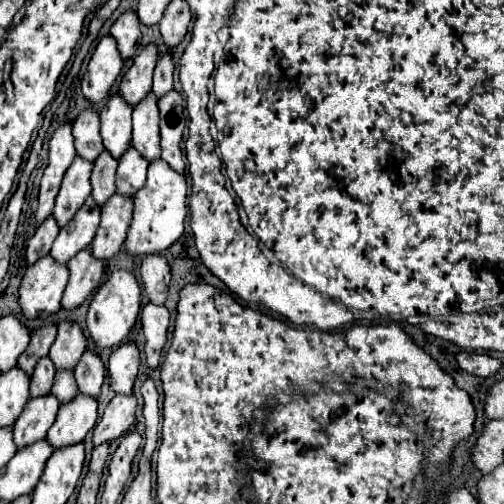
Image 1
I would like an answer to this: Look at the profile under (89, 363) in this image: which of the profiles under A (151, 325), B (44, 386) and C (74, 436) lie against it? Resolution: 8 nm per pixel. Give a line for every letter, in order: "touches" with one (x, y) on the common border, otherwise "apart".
A: apart
B: apart
C: touches (88, 394)

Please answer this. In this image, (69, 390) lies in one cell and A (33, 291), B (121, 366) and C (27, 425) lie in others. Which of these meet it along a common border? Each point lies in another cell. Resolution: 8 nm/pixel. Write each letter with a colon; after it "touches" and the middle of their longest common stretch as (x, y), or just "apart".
A: apart
B: apart
C: touches (56, 398)

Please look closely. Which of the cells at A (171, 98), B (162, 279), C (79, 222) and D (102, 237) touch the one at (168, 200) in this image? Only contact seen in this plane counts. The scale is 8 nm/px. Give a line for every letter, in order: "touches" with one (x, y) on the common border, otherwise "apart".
A: touches (171, 166)
B: touches (154, 253)
C: apart
D: touches (130, 221)

